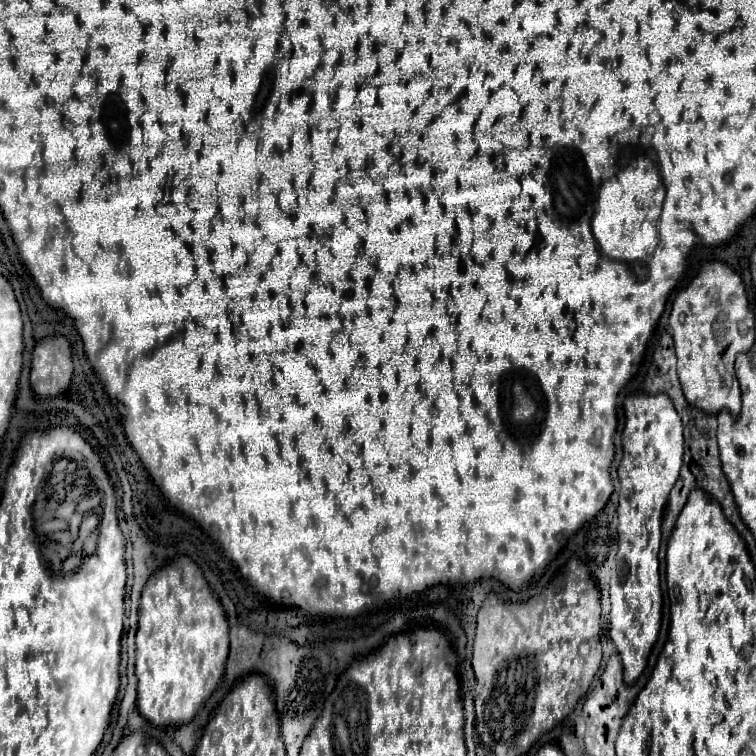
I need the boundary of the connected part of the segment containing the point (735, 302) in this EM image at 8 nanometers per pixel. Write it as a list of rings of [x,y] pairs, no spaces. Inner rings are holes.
[[[722,262],[700,266],[698,276],[672,302],[670,328],[686,400],[708,414],[718,414],[726,408],[732,416],[738,416],[742,404],[734,360],[754,344],[754,314],[748,310],[748,298],[740,276]]]

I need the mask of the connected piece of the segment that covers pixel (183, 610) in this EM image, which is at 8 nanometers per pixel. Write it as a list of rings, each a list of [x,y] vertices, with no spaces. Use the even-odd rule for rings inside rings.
[[[180,556],[176,558],[172,564],[168,564],[166,568],[162,568],[160,572],[156,572],[144,586],[142,590],[142,598],[140,598],[140,618],[138,618],[138,632],[136,632],[136,676],[138,676],[138,712],[146,718],[152,720],[152,724],[156,726],[182,726],[188,724],[190,720],[194,720],[194,716],[198,714],[198,710],[202,708],[202,704],[210,698],[210,694],[216,690],[218,682],[224,676],[224,666],[226,666],[226,658],[228,658],[228,622],[224,616],[224,608],[220,604],[220,600],[214,596],[214,592],[210,590],[208,582],[204,580],[200,568],[188,558],[188,556]]]

